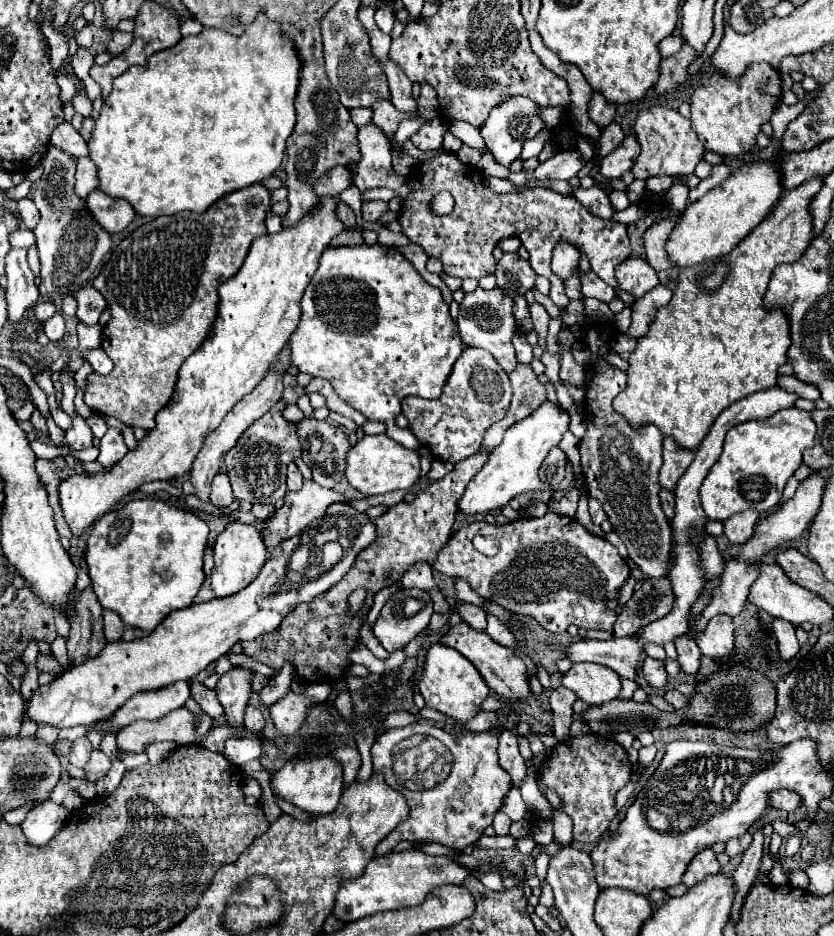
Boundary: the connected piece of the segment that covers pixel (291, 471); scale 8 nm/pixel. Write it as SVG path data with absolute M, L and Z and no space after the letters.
M289 463L289 467L287 467L287 489L299 491L301 487L303 487L303 475L299 473L295 463Z

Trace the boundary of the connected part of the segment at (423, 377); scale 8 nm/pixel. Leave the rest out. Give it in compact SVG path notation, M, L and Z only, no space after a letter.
M381 243L327 247L321 255L317 273L307 285L301 307L303 313L299 327L289 339L293 351L291 363L301 373L327 379L345 403L361 411L369 421L383 421L387 425L387 435L393 441L417 451L419 441L415 435L409 429L399 429L395 425L399 405L407 395L437 399L453 363L463 353L463 341L441 291L429 285L413 267L413 263L393 247Z

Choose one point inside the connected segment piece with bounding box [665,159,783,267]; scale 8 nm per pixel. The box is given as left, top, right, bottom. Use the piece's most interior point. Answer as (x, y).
(710, 227)

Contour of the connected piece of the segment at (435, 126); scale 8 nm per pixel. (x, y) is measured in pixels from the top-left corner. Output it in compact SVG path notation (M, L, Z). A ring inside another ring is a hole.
M435 117L431 121L425 121L421 129L411 135L411 141L421 149L421 151L431 151L431 149L441 149L443 147L443 135L447 131L447 123L441 117Z

